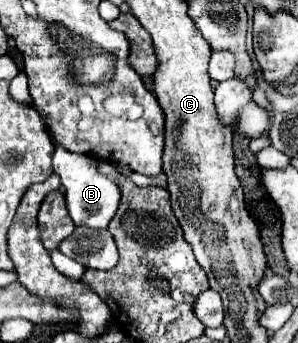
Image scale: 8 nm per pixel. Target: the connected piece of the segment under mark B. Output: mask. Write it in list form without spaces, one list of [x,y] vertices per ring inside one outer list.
[[[57,146],[55,154],[53,154],[53,170],[55,170],[55,174],[59,174],[61,184],[67,190],[67,194],[65,194],[67,210],[69,210],[69,216],[73,218],[75,226],[107,228],[111,218],[115,216],[115,210],[119,208],[121,190],[113,180],[99,174],[97,162],[93,158],[87,158],[83,154],[75,154],[75,152],[63,150],[63,146]]]

